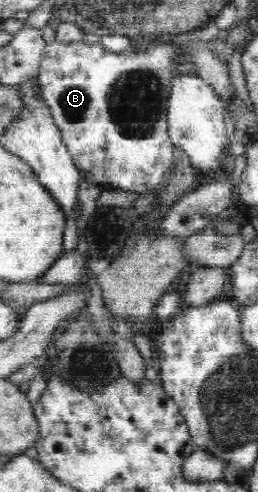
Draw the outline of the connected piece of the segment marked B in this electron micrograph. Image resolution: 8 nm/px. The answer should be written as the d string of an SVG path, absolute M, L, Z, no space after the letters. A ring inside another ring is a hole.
M82 39L68 43L54 41L45 46L38 76L38 80L40 80L40 85L42 86L44 101L49 105L49 111L54 118L54 123L58 126L62 140L72 155L72 159L74 159L73 163L80 170L86 170L92 176L94 182L108 184L108 188L114 186L114 188L121 189L122 191L146 194L154 192L154 188L157 188L158 184L161 184L162 180L165 180L165 174L170 170L170 164L173 162L172 152L174 152L175 146L172 146L172 141L168 140L168 118L167 110L164 110L164 106L167 108L168 100L170 100L170 90L173 87L174 74L178 74L178 67L174 68L174 64L178 62L178 58L180 56L178 56L176 48L170 46L170 44L154 46L154 48L146 50L146 52L136 52L136 50L130 52L127 49L126 51L122 51L122 54L106 50L99 42L88 44L84 43Z

